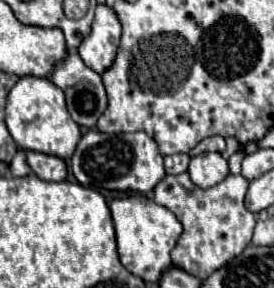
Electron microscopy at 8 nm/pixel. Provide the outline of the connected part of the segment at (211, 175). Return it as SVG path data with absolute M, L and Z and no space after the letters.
M217 152L199 154L189 162L189 176L191 182L199 188L211 188L219 184L229 174L227 160L221 158Z

